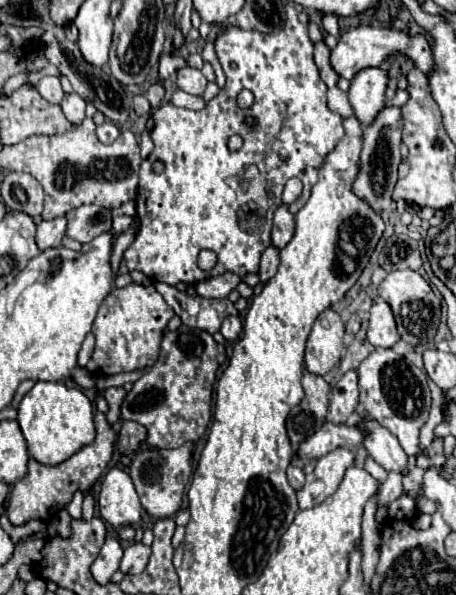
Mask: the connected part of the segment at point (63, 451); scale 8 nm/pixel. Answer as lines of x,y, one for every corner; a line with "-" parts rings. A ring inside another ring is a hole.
37,382
23,396
17,422
27,440
29,454
45,466
65,462
65,458
71,458
77,450
81,450
81,446
87,446
95,438
93,404
81,390
69,388
61,382

